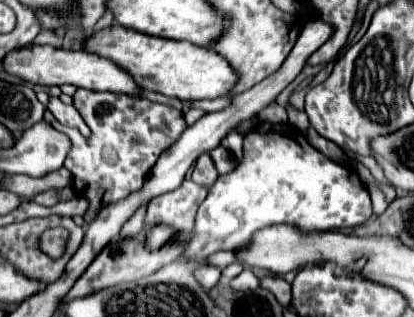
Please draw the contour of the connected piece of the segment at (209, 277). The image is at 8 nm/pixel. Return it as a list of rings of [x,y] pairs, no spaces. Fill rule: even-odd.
[[[200,266],[200,268],[196,270],[196,278],[198,278],[198,282],[202,284],[202,288],[210,290],[210,288],[214,288],[214,286],[218,284],[218,280],[220,280],[220,268],[216,268],[216,266]]]

